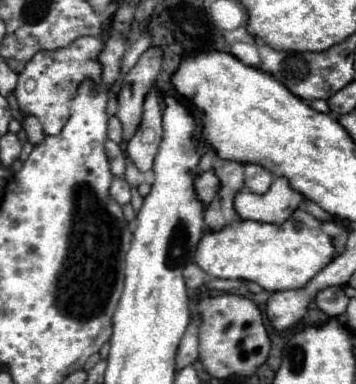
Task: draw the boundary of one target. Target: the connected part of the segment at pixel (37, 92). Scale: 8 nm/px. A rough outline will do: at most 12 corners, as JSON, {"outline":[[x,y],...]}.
{"outline":[[102,40],[42,50],[18,74],[16,100],[60,134],[84,78],[100,80]]}

